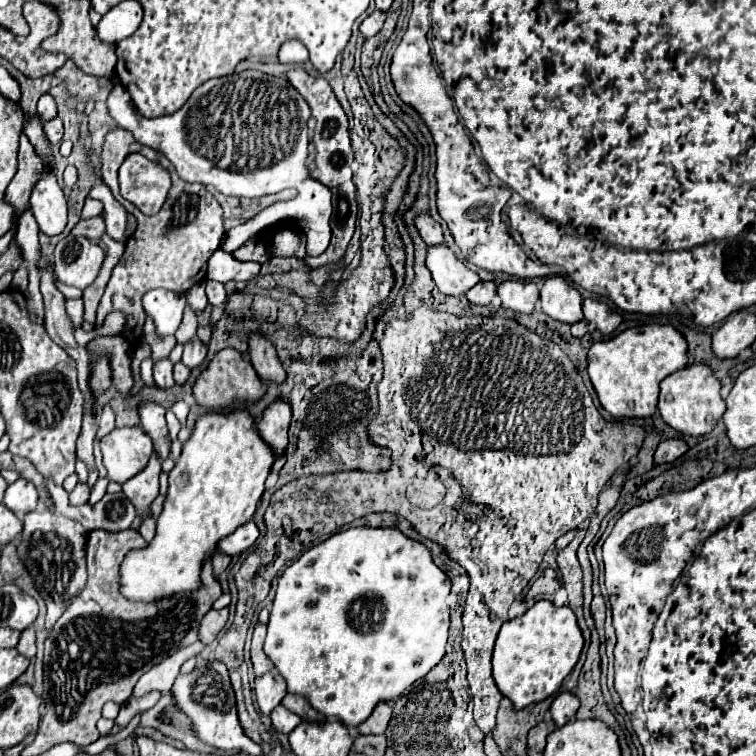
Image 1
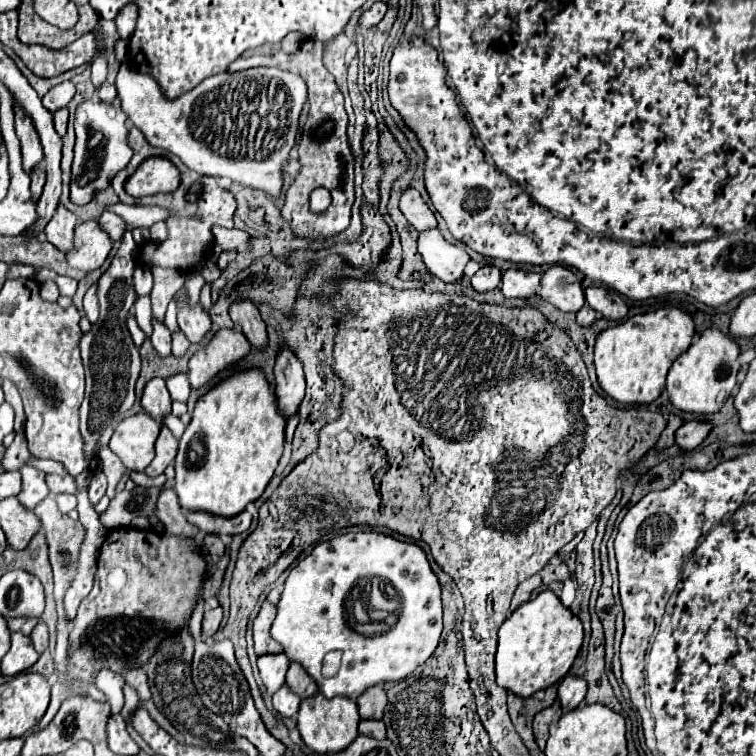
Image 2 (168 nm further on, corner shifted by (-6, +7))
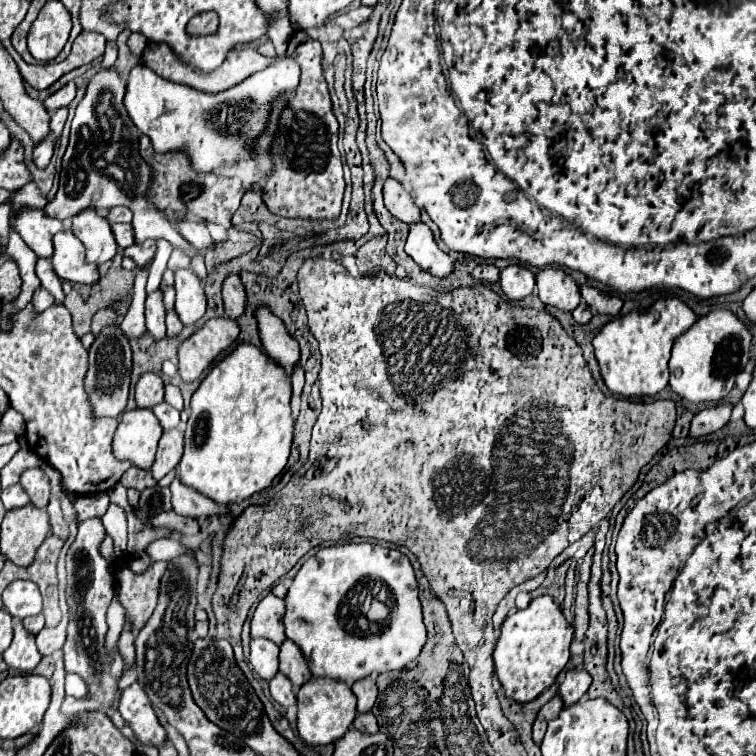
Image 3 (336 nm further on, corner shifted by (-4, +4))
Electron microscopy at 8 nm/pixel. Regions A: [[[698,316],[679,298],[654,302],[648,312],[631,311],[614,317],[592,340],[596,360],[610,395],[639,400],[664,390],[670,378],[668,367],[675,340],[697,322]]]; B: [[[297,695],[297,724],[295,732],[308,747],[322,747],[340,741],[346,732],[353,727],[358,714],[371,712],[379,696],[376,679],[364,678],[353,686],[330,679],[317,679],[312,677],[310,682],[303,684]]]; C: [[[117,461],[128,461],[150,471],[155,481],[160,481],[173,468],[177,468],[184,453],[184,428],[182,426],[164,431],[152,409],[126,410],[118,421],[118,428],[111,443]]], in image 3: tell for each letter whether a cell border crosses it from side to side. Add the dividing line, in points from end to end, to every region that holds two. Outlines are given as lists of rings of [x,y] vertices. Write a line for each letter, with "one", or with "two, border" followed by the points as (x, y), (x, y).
A: one
B: two, border (352, 687), (351, 691), (355, 697), (355, 711), (357, 715)
C: two, border (164, 431), (158, 440), (150, 470)

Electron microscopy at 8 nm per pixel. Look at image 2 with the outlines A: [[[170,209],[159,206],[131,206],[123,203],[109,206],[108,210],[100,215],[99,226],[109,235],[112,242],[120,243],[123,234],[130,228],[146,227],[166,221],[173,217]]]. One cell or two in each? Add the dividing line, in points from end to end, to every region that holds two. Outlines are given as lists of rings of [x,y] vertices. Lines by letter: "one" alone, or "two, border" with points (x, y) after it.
A: two, border (107, 210), (118, 214), (129, 228)

